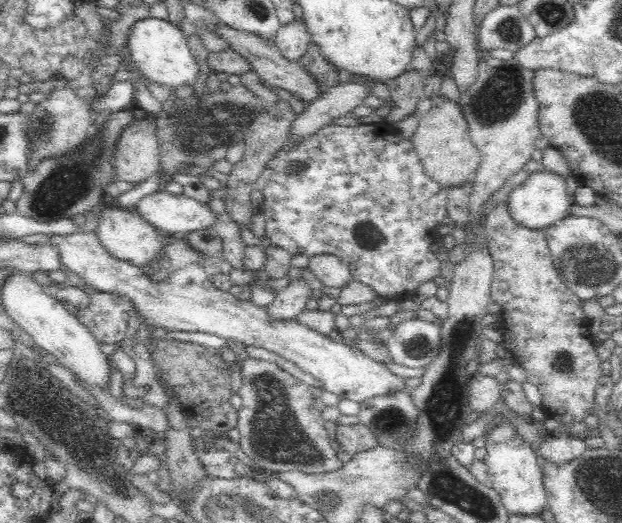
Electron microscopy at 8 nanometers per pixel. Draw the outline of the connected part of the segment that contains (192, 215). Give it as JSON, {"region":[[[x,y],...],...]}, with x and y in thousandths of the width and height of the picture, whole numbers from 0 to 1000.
{"region":[[[270,365],[241,367],[212,398],[232,421],[273,451],[297,451],[322,436],[344,436],[352,409],[333,388]]]}

